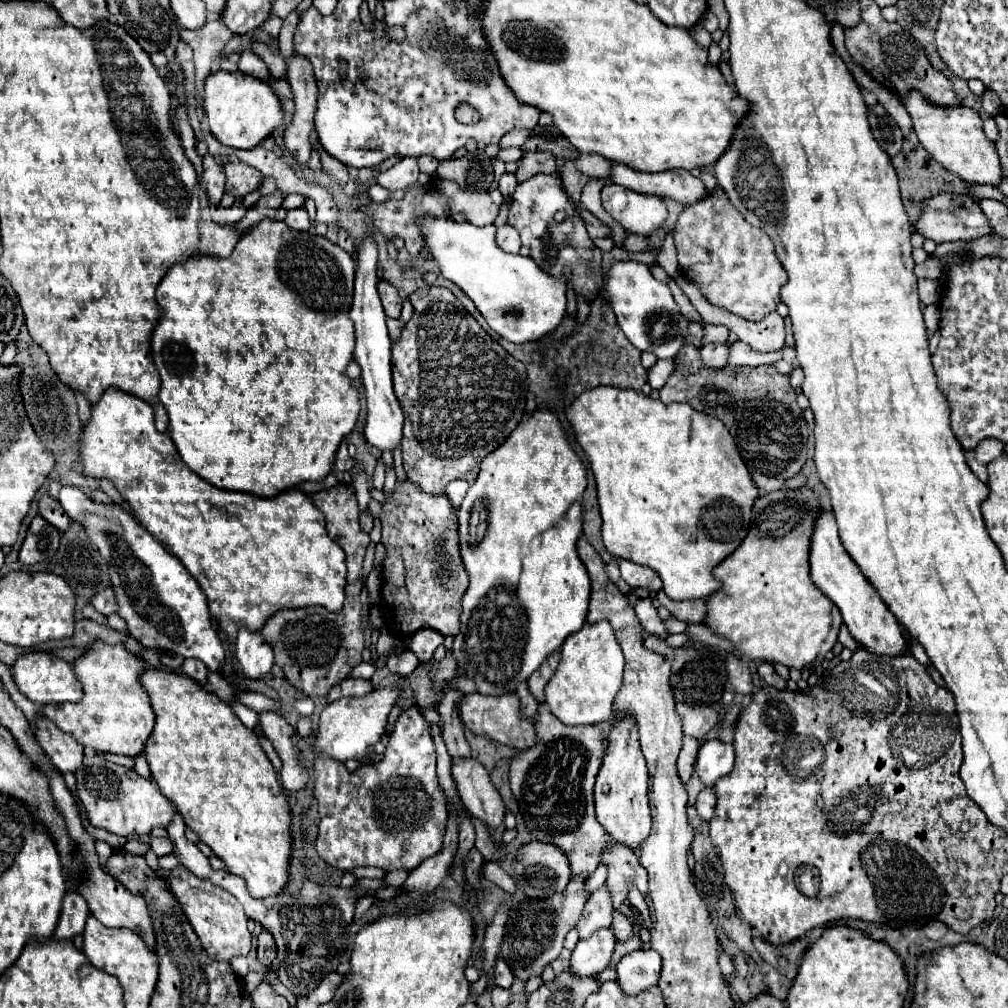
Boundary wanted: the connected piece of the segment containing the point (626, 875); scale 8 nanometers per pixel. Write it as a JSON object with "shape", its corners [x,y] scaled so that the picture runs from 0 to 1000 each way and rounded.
{"shape":[[[608,838],[608,842],[602,842],[596,850],[596,854],[604,862],[602,876],[604,884],[608,886],[608,898],[614,904],[614,900],[622,894],[624,880],[630,878],[638,890],[642,890],[642,874],[640,874],[640,862],[632,858],[632,848],[622,838]]]}

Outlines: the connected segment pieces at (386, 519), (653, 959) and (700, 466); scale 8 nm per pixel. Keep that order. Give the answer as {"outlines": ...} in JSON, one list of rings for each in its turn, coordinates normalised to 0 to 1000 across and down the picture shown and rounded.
{"outlines":[[[[406,475],[394,477],[392,487],[388,493],[380,497],[378,507],[378,519],[380,519],[380,541],[384,545],[382,557],[380,557],[380,600],[384,606],[384,618],[406,632],[414,624],[434,624],[438,630],[453,630],[457,624],[457,592],[463,586],[465,574],[461,561],[457,557],[455,547],[455,529],[453,529],[453,505],[445,497],[441,489],[426,491]]],[[[648,941],[628,943],[612,955],[612,973],[622,987],[632,987],[636,981],[652,977],[656,965],[656,947]]],[[[590,384],[584,386],[580,390],[576,390],[570,400],[563,406],[563,416],[570,426],[572,438],[574,441],[580,445],[580,449],[584,451],[586,457],[586,465],[590,469],[590,477],[592,477],[592,489],[594,489],[594,503],[596,503],[596,513],[598,513],[598,539],[602,543],[602,547],[608,553],[614,555],[624,555],[632,561],[642,561],[646,563],[658,576],[658,584],[660,588],[668,594],[668,596],[680,596],[680,594],[701,594],[705,592],[711,584],[715,584],[715,576],[711,576],[707,572],[707,564],[723,551],[727,549],[735,537],[739,535],[741,527],[743,527],[743,519],[745,519],[745,505],[749,495],[753,493],[753,485],[749,481],[749,477],[745,475],[743,465],[739,463],[737,455],[733,453],[733,447],[729,443],[727,434],[723,432],[723,428],[719,426],[717,418],[711,418],[709,414],[703,412],[695,412],[689,406],[686,406],[680,400],[656,400],[654,396],[642,394],[634,388],[628,386],[612,386],[612,384]]]]}

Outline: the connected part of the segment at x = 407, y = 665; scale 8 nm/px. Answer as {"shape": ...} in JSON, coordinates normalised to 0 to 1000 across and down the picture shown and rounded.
{"shape":[[[402,644],[398,650],[388,648],[386,654],[384,654],[384,662],[386,662],[386,666],[392,668],[392,670],[398,670],[398,672],[408,670],[408,668],[412,666],[414,660],[416,660],[416,654],[414,654],[412,648],[406,646],[406,644]]]}

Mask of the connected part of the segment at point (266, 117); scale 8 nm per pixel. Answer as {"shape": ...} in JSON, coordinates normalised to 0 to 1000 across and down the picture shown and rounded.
{"shape":[[[213,70],[211,76],[203,80],[201,108],[207,118],[207,128],[211,136],[231,148],[251,148],[281,122],[279,100],[271,92],[267,82],[257,80],[239,70]]]}

